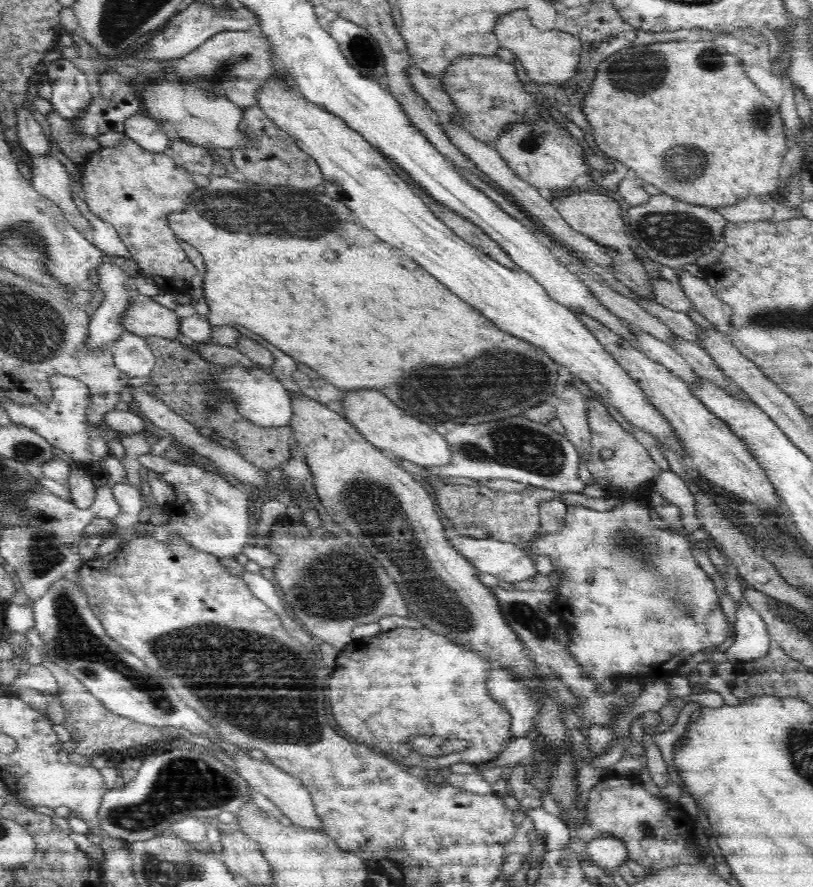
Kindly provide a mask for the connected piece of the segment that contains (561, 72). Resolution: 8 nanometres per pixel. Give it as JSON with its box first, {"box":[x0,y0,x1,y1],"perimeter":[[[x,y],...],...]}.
{"box":[496,9,582,85],"perimeter":[[[520,9],[499,18],[496,24],[496,36],[500,45],[512,51],[520,61],[526,75],[534,83],[541,85],[562,85],[576,74],[579,69],[582,43],[578,35],[570,35],[566,31],[542,31],[531,23],[527,10]]]}

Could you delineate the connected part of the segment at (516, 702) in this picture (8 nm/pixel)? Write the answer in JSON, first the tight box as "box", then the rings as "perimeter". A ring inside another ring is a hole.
{"box":[486,667,537,736],"perimeter":[[[494,667],[486,679],[489,696],[504,707],[512,717],[511,731],[514,736],[527,736],[532,730],[532,718],[537,714],[537,704],[533,702],[527,686],[511,676],[504,669]]]}

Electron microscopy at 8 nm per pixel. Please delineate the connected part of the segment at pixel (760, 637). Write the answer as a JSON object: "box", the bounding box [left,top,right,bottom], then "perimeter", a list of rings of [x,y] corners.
{"box":[725,600,770,661],"perimeter":[[[743,600],[736,606],[735,642],[725,652],[730,660],[754,661],[768,655],[770,637],[759,613]]]}

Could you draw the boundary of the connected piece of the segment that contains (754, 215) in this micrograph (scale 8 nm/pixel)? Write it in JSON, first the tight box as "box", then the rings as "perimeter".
{"box":[714,196,775,224],"perimeter":[[[746,196],[744,200],[740,200],[734,206],[720,206],[720,208],[714,208],[714,210],[720,212],[728,221],[740,224],[740,222],[770,220],[775,212],[775,207],[774,203],[768,198]]]}

